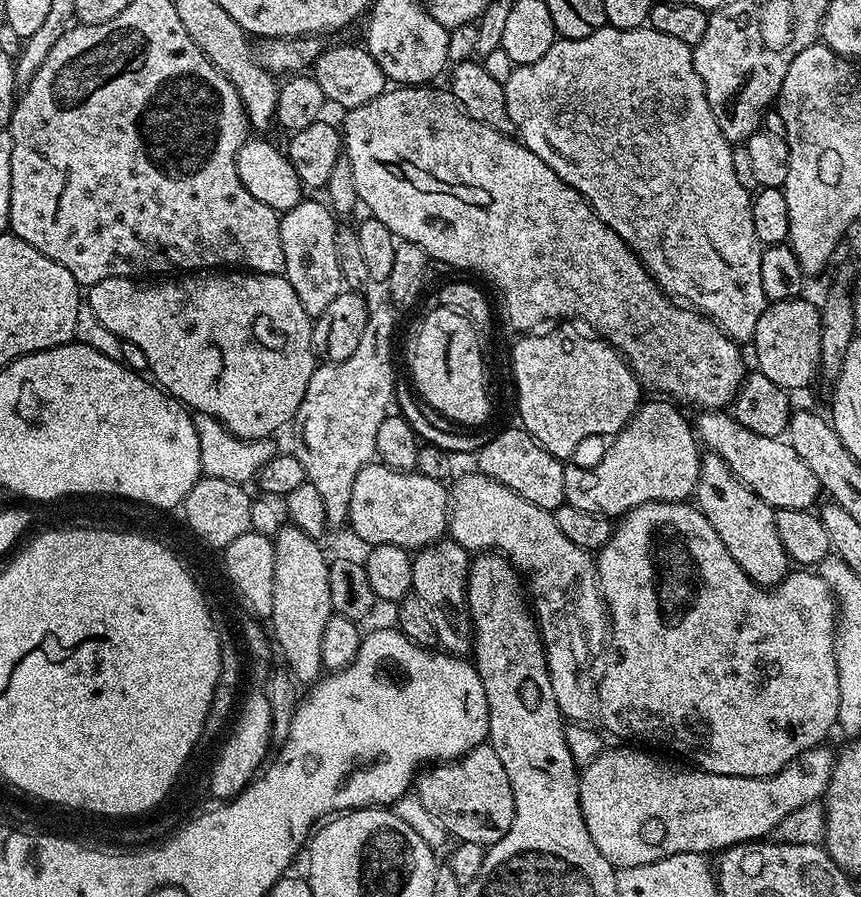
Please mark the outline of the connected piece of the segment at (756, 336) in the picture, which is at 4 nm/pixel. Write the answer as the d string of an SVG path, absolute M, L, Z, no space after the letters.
M804 299L771 301L762 310L762 318L758 318L758 326L750 341L750 347L756 351L755 367L766 374L770 382L785 390L806 387L811 380L817 379L820 367L821 309Z

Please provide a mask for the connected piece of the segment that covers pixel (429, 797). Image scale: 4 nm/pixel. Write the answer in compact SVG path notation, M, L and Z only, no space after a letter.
M487 743L471 748L455 762L436 762L425 767L414 781L414 795L435 820L442 822L445 833L456 836L457 841L491 846L506 838L514 822L514 790L510 778L506 778L506 766Z

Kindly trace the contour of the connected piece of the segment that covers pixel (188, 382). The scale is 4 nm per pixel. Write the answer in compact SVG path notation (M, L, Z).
M251 270L205 271L203 274L184 274L181 280L164 278L161 284L139 284L139 279L130 276L118 278L102 278L102 282L91 285L86 292L86 307L94 310L94 314L106 326L106 330L119 336L121 340L133 340L146 353L148 372L151 379L163 388L169 396L180 401L185 408L202 416L212 416L243 440L263 440L271 437L284 423L295 421L298 406L302 406L302 394L306 394L306 386L310 386L310 374L314 374L318 357L312 347L313 317L302 310L302 302L298 302L298 294L294 294L294 286L290 286L284 275L271 276L265 272Z

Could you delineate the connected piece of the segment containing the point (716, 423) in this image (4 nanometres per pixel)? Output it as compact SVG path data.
M704 410L694 420L694 431L699 443L709 453L718 455L726 466L751 492L758 494L762 502L774 509L798 510L803 512L813 507L816 495L821 495L822 489L818 478L814 478L814 470L798 458L798 450L779 436L763 436L754 434L754 430L746 430L742 422L738 422L724 410Z

